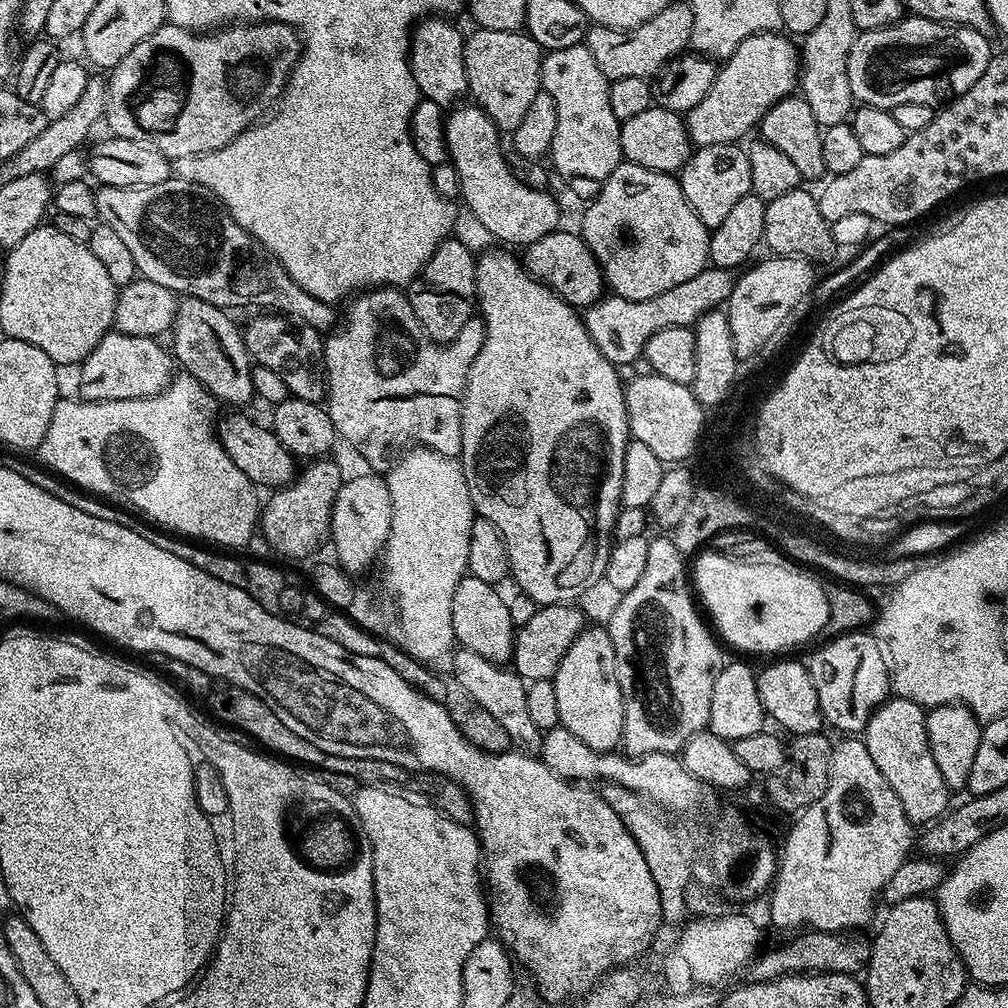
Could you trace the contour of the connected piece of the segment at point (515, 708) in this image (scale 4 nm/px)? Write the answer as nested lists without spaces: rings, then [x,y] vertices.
[[[460,648],[451,657],[451,660],[451,675],[465,687],[466,693],[473,696],[474,702],[482,710],[486,710],[506,730],[511,743],[519,751],[529,754],[539,753],[542,733],[538,726],[534,726],[526,706],[525,681],[521,680],[511,667],[490,662],[486,658],[482,658],[482,654],[474,654],[474,650],[469,648]]]

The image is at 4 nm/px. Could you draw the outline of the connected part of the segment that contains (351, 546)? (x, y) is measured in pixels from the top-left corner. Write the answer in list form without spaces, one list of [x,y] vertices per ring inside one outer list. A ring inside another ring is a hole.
[[[380,474],[367,475],[345,479],[338,490],[338,498],[334,498],[330,545],[336,551],[335,563],[349,574],[364,572],[375,560],[377,563],[388,541],[392,521],[392,499],[387,479]]]

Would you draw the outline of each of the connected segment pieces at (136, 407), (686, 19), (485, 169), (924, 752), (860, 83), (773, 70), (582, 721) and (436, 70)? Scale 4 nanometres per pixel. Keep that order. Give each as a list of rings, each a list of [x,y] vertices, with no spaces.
[[[187,374],[177,375],[167,389],[158,393],[157,396],[142,398],[141,400],[81,400],[79,398],[67,400],[67,398],[61,398],[56,401],[54,414],[50,418],[50,426],[40,443],[38,455],[40,455],[41,461],[39,460],[39,463],[45,469],[55,473],[57,477],[63,478],[69,485],[75,486],[85,493],[107,498],[120,506],[129,504],[129,509],[135,510],[141,517],[143,517],[142,515],[149,516],[153,520],[149,520],[153,525],[167,530],[169,533],[179,534],[181,537],[191,538],[196,542],[207,542],[209,545],[219,546],[224,550],[236,550],[232,548],[242,547],[251,538],[252,532],[254,536],[257,531],[257,489],[248,481],[246,474],[242,474],[242,470],[238,470],[238,466],[234,466],[234,462],[230,462],[230,454],[226,454],[226,450],[220,445],[220,437],[214,431],[214,425],[218,420],[216,408],[218,409],[216,397],[206,391],[195,378]]]
[[[673,2],[666,6],[666,10],[662,10],[662,14],[654,14],[650,22],[642,22],[642,26],[637,28],[621,30],[589,27],[586,32],[586,43],[590,54],[594,54],[594,62],[598,62],[598,70],[602,70],[602,74],[610,82],[618,78],[648,80],[655,77],[669,60],[675,60],[689,47],[690,30],[693,26],[694,14],[690,14],[687,2]]]
[[[472,102],[453,107],[444,122],[450,163],[456,168],[459,195],[462,198],[464,195],[463,207],[473,211],[475,217],[490,230],[493,241],[501,240],[504,243],[501,245],[527,246],[538,242],[538,238],[546,238],[546,234],[561,227],[560,208],[551,191],[531,189],[512,176],[505,153],[500,153],[499,146],[492,144],[488,128],[488,115]]]
[[[896,696],[885,700],[873,712],[862,733],[866,750],[870,750],[870,758],[874,758],[874,766],[878,766],[878,770],[882,770],[882,778],[886,778],[886,782],[890,782],[890,786],[894,786],[894,794],[898,794],[898,802],[902,802],[902,810],[906,810],[906,818],[910,818],[913,825],[916,826],[927,826],[932,821],[939,820],[950,808],[950,803],[948,804],[949,788],[928,748],[925,715],[925,709],[921,708],[919,704]]]
[[[908,14],[903,20],[890,25],[888,28],[879,28],[878,30],[870,30],[869,32],[860,32],[857,35],[854,46],[850,46],[850,58],[848,59],[848,73],[850,74],[850,90],[853,97],[861,105],[869,104],[875,108],[887,108],[889,110],[900,110],[903,104],[936,104],[935,106],[943,106],[949,100],[966,94],[966,90],[970,90],[970,86],[974,86],[974,82],[978,82],[978,78],[982,78],[982,74],[986,70],[986,66],[994,55],[994,49],[988,45],[989,37],[978,30],[970,30],[969,28],[959,28],[956,24],[939,24],[938,22],[930,22],[926,18],[918,18],[917,16]]]
[[[779,31],[759,32],[746,38],[746,42],[719,65],[710,90],[706,90],[706,98],[686,114],[688,137],[696,148],[743,141],[743,136],[759,125],[770,106],[797,91],[800,54],[797,45],[791,42]]]
[[[585,627],[574,638],[570,650],[562,658],[552,680],[558,693],[560,724],[574,738],[582,738],[595,752],[611,752],[621,747],[624,739],[624,699],[616,677],[614,642],[610,642],[607,627]]]
[[[425,18],[421,20],[412,29],[412,43],[408,46],[408,65],[421,97],[430,102],[438,102],[438,106],[445,110],[459,105],[468,96],[468,79],[466,78],[466,62],[464,61],[464,42],[466,36],[465,33],[460,33],[448,20],[451,19]]]

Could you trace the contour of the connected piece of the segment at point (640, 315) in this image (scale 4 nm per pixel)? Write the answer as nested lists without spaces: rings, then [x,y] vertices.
[[[709,266],[689,281],[682,282],[682,286],[673,286],[649,300],[631,300],[608,294],[583,313],[584,325],[610,363],[617,366],[632,364],[643,357],[646,342],[650,342],[658,330],[670,330],[670,326],[692,328],[709,312],[727,305],[733,283],[734,276],[729,269]]]

